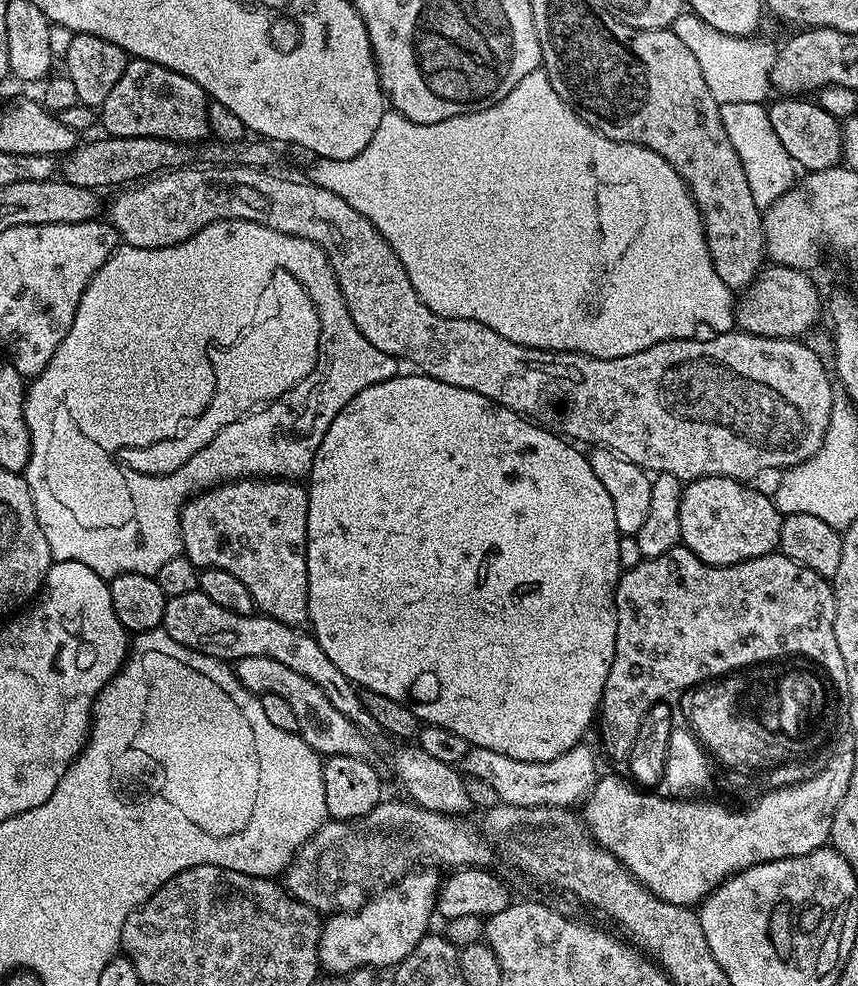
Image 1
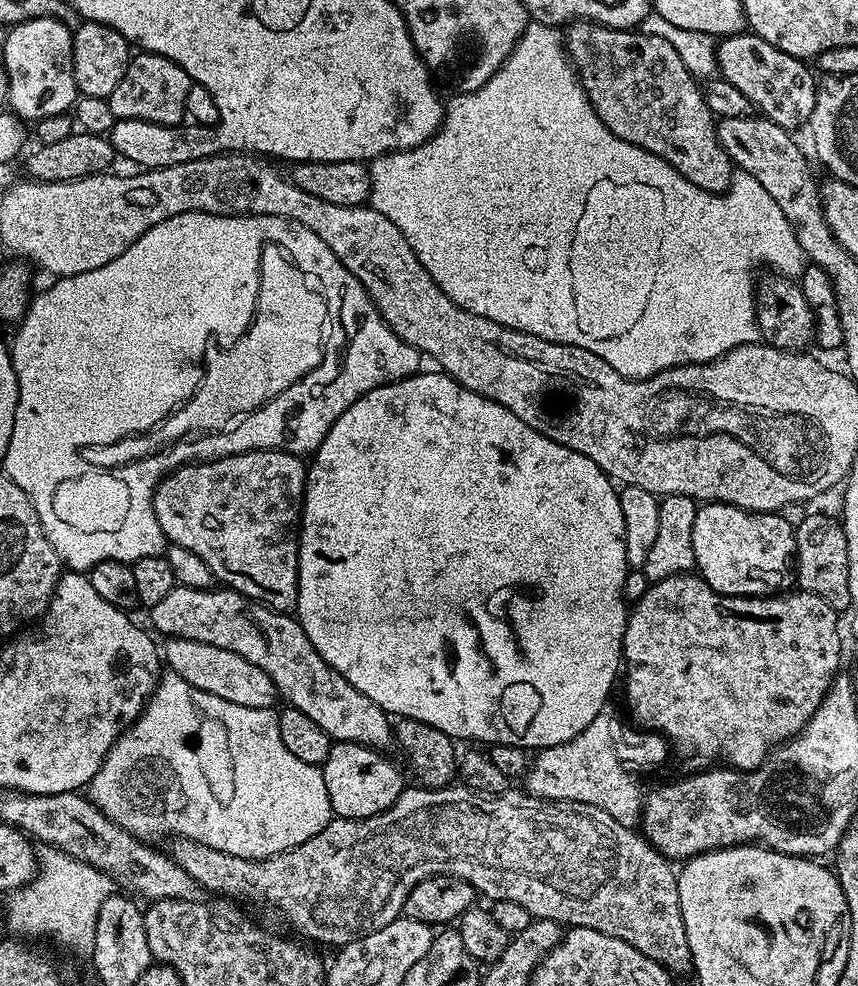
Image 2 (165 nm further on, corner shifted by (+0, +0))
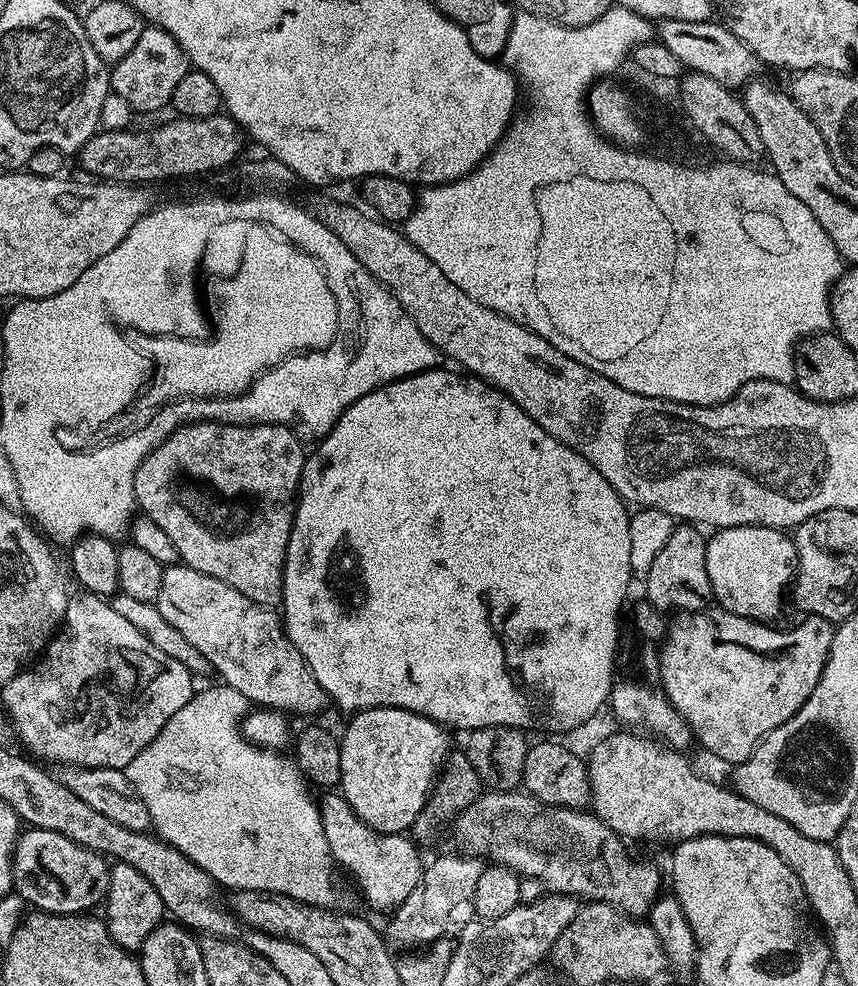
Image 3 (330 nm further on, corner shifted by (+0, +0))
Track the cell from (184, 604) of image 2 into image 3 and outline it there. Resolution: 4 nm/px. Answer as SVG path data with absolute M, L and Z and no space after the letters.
M183 562L167 565L162 574L162 590L158 590L156 609L206 658L209 669L220 675L219 679L228 687L238 690L238 694L245 696L253 705L271 708L285 714L297 712L300 716L312 716L324 707L329 707L328 695L318 686L314 674L308 669L308 664L302 654L290 642L284 632L284 626L279 615L276 616L271 607L255 604L246 594L234 590L226 582L218 582L218 578L210 578L210 574L202 574L198 570L189 568Z

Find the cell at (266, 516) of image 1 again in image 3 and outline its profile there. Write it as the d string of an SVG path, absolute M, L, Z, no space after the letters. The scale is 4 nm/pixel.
M200 420L197 424L187 424L176 432L171 432L154 451L145 458L142 466L138 466L134 478L134 494L139 511L149 516L162 531L174 542L176 555L189 568L198 570L202 574L210 574L210 578L218 578L218 582L226 582L234 586L246 598L250 598L255 604L276 606L284 599L284 559L286 558L286 546L290 542L292 523L296 517L296 501L300 490L300 479L304 473L304 461L306 448L299 436L291 428L281 424L219 424L213 420Z

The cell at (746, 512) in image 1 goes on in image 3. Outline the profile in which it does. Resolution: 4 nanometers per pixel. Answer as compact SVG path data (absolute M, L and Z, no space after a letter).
M734 526L713 531L706 540L706 574L710 574L712 600L730 614L775 625L784 608L784 587L789 587L796 564L796 542L787 531L762 526Z

